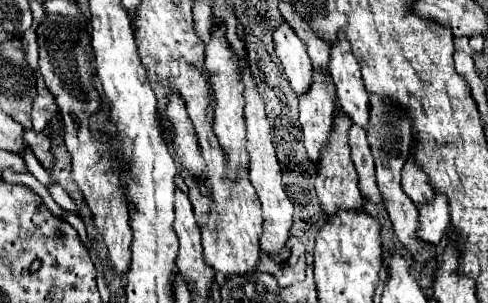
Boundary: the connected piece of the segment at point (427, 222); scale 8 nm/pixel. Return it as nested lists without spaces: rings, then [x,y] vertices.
[[[435,191],[433,201],[429,205],[421,205],[419,211],[419,233],[429,241],[429,245],[439,245],[445,231],[449,229],[449,201],[443,193]]]

